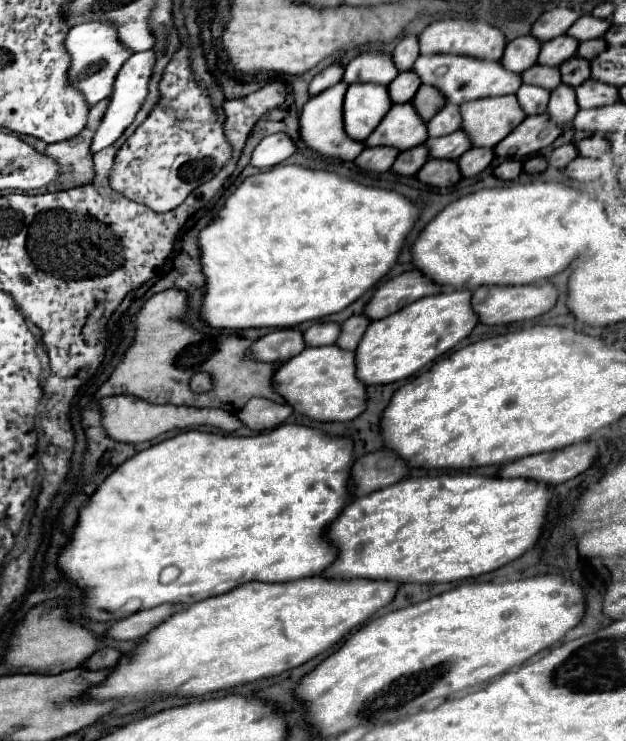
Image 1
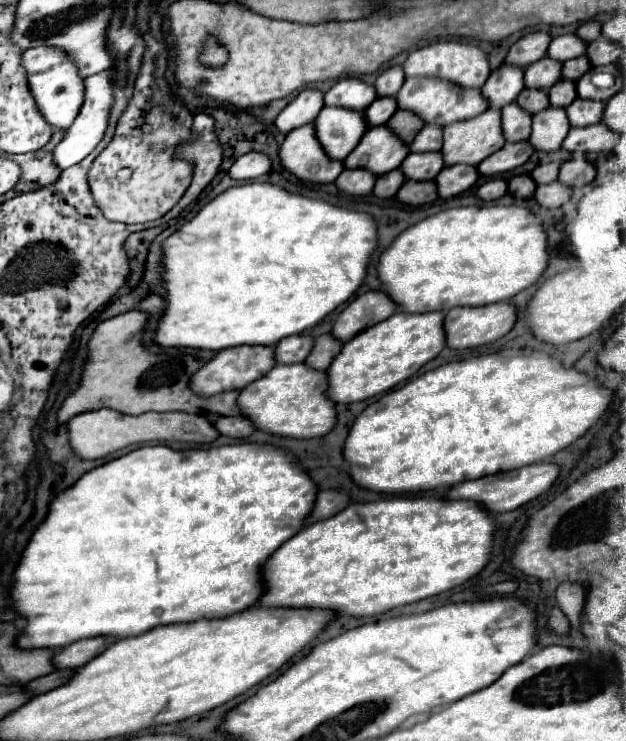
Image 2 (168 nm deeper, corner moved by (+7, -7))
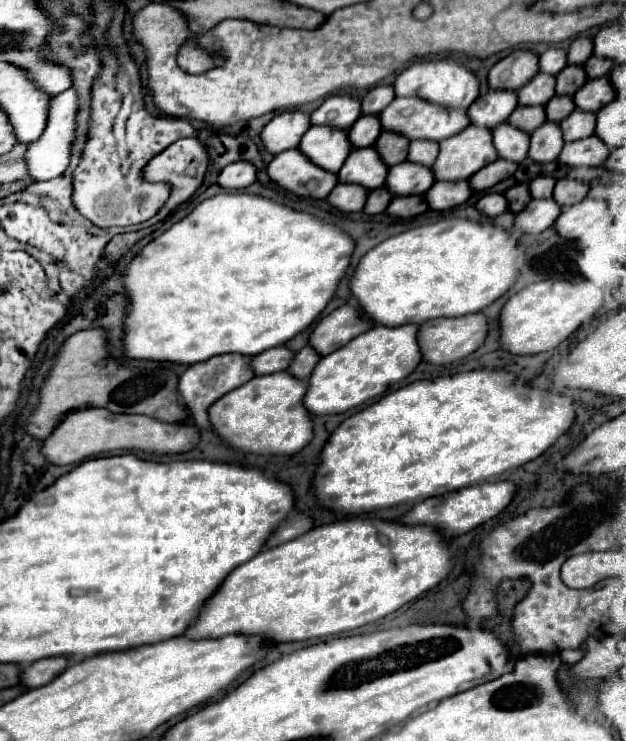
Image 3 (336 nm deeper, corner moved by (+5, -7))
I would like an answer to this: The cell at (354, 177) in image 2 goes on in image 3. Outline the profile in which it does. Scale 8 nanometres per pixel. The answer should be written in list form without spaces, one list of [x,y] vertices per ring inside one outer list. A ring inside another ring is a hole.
[[[338,184],[334,190],[328,194],[328,204],[338,208],[340,212],[360,212],[366,204],[368,192],[364,188],[358,188],[356,184]]]

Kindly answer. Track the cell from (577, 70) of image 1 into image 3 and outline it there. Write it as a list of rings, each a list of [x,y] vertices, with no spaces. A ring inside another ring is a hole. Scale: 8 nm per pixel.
[[[554,96],[546,106],[546,120],[548,122],[562,122],[572,110],[574,110],[574,102],[570,96]]]

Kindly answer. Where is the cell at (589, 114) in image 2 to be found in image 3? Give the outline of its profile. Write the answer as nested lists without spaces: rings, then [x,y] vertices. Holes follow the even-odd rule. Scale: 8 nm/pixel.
[[[574,110],[566,120],[560,122],[564,142],[574,142],[574,140],[582,140],[582,138],[592,136],[594,134],[594,120],[596,120],[596,116],[592,112]]]

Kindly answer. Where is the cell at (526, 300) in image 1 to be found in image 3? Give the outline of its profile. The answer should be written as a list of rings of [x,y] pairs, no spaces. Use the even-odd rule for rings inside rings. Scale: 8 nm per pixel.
[[[468,314],[460,318],[436,318],[430,322],[424,322],[418,326],[418,346],[422,360],[428,364],[450,364],[456,362],[468,354],[472,354],[478,346],[482,346],[484,338],[488,334],[488,322],[482,314]]]

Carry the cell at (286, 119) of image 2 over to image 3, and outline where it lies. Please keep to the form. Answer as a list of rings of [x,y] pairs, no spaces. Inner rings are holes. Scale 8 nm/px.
[[[282,112],[264,126],[264,130],[260,132],[260,140],[262,146],[276,156],[284,150],[296,148],[308,128],[310,118],[304,112]]]

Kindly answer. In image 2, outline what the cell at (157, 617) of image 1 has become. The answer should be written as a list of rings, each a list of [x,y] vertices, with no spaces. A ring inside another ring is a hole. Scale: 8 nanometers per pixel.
[[[106,636],[84,638],[84,640],[78,640],[78,642],[62,648],[54,656],[54,664],[56,664],[56,668],[78,668],[78,666],[88,664],[92,658],[96,658],[106,648],[108,648]]]

